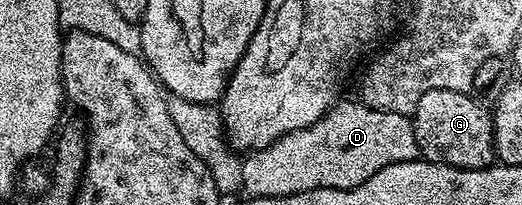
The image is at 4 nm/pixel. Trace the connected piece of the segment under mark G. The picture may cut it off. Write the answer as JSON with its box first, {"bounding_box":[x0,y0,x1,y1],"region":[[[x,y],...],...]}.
{"bounding_box":[411,90,493,168],"region":[[[426,90],[418,98],[415,112],[411,113],[412,129],[416,145],[420,147],[420,156],[433,160],[436,164],[449,164],[455,168],[487,168],[493,163],[492,117],[487,107],[483,108],[468,92],[454,90]]]}

